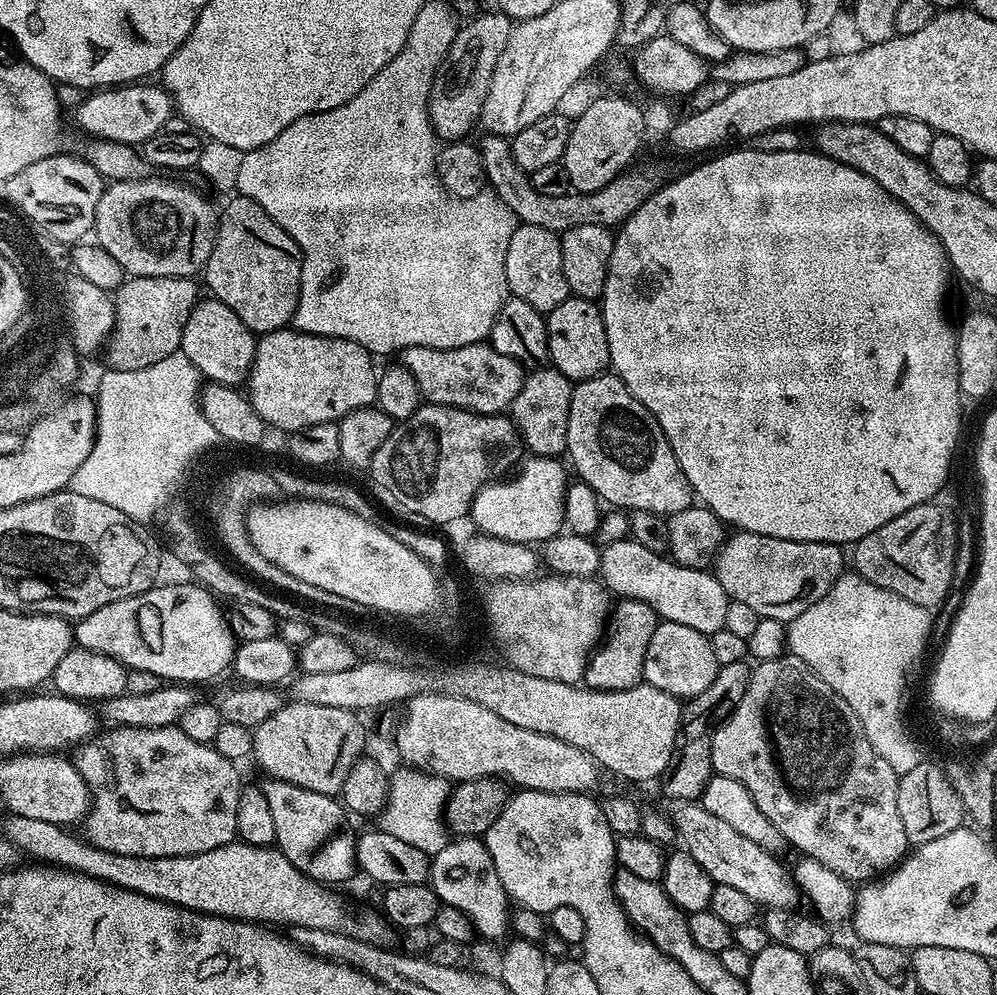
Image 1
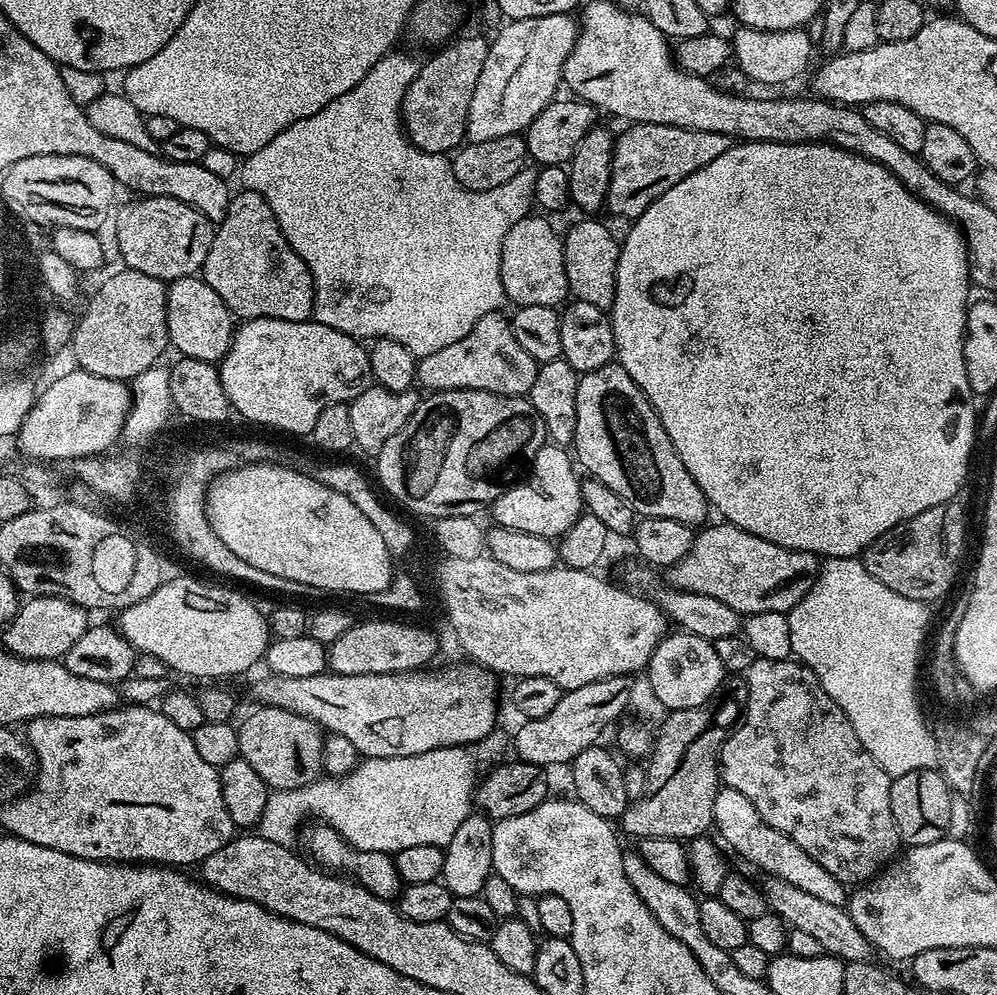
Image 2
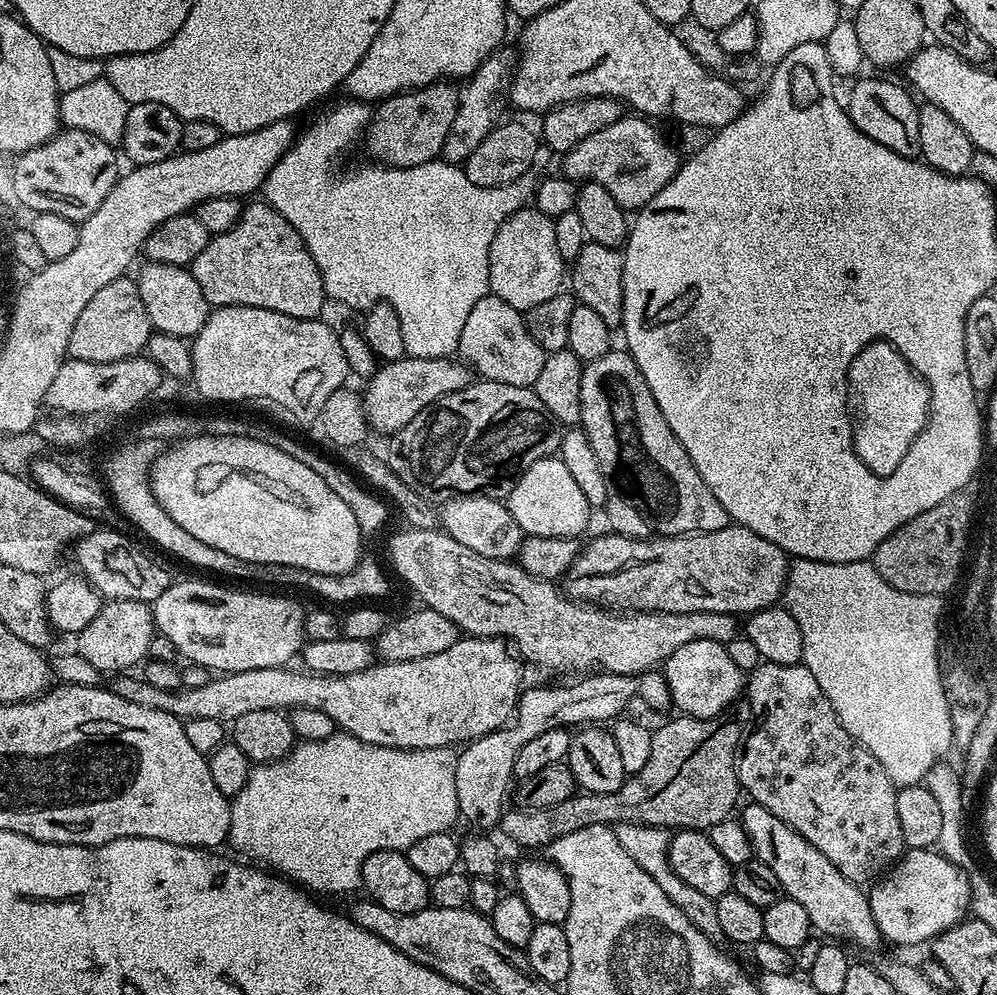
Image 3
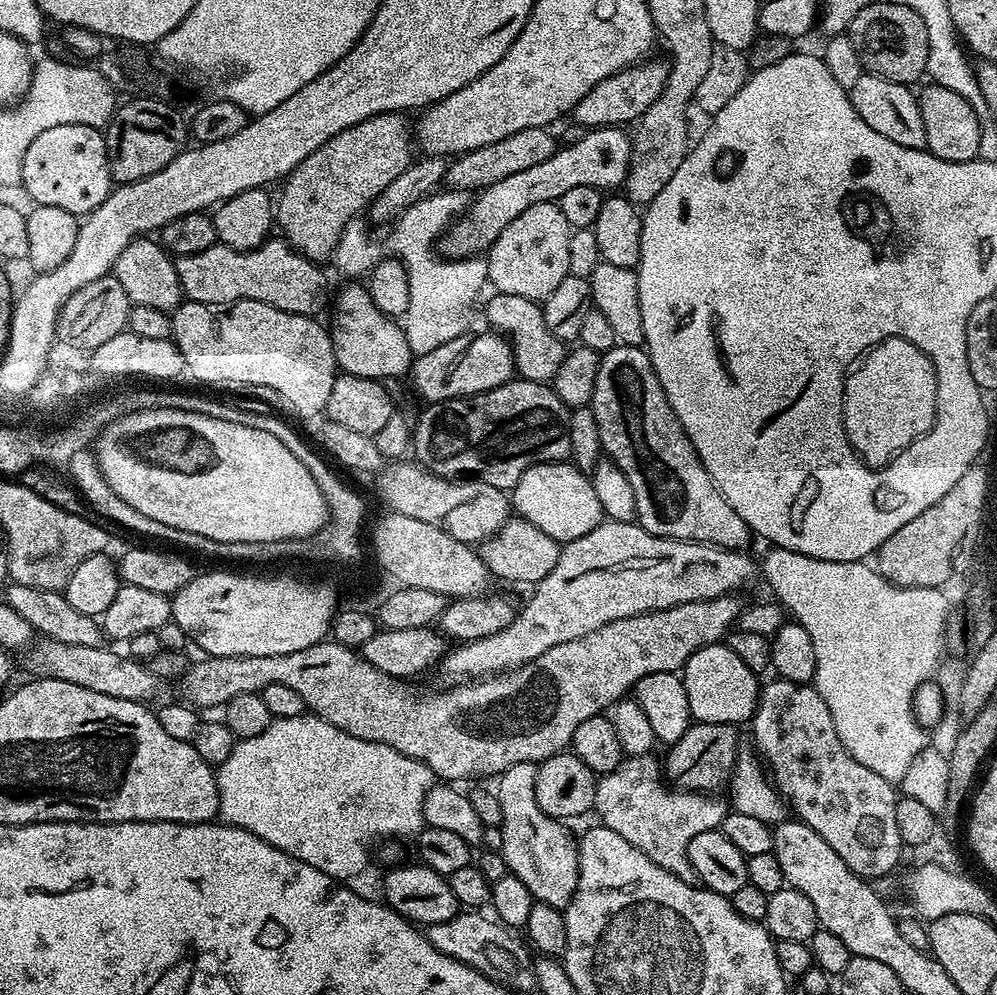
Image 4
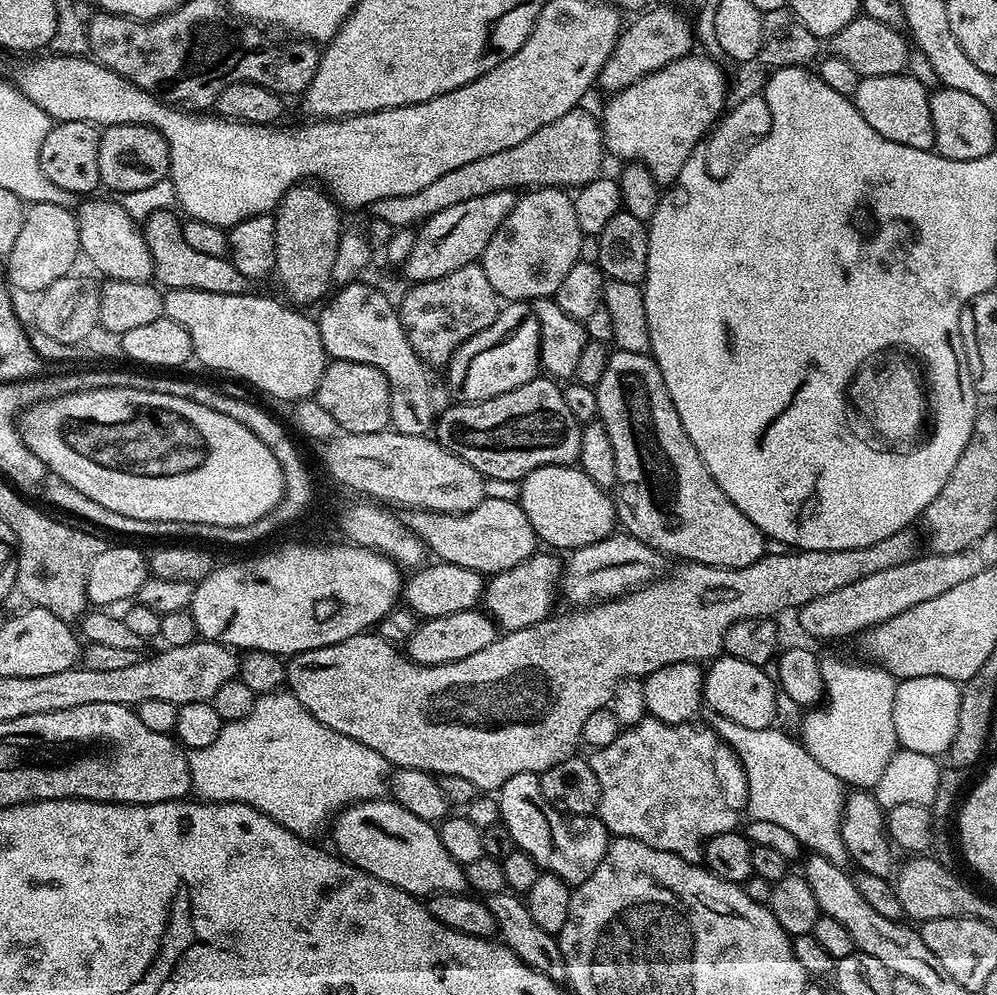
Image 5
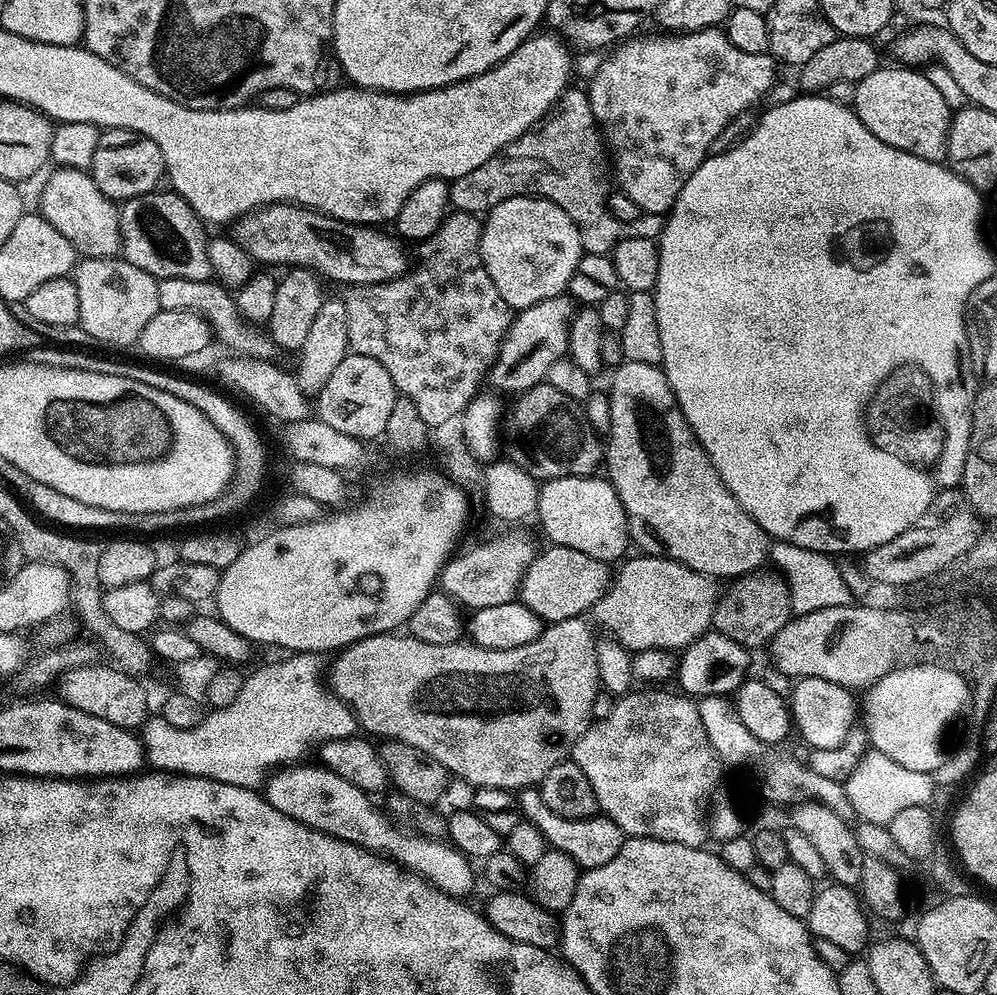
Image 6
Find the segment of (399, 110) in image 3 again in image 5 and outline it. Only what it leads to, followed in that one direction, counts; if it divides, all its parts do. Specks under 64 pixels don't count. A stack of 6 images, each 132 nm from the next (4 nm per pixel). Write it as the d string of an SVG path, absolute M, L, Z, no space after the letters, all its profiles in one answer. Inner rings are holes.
M301 182L295 184L282 197L274 209L274 215L276 217L275 279L280 279L285 294L289 296L287 299L293 305L304 306L300 304L312 304L320 299L323 301L329 295L328 287L333 287L334 284L332 279L334 254L338 254L338 242L342 231L340 205L323 187L312 182Z

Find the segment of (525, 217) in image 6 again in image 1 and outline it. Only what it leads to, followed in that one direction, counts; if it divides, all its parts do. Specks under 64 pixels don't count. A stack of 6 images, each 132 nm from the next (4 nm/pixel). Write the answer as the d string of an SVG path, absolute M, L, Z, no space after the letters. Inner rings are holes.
M517 223L514 234L510 238L510 246L506 246L506 282L508 283L509 293L515 299L534 306L534 310L538 310L541 314L546 314L550 310L554 310L554 306L566 302L570 293L566 282L566 274L562 274L560 236L542 226Z

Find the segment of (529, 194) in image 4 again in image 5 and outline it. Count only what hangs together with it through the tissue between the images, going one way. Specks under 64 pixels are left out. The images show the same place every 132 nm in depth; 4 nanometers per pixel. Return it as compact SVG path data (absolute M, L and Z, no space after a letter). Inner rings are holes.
M498 190L494 194L482 194L482 198L470 198L467 202L458 202L458 206L446 206L438 214L427 217L416 232L414 250L403 265L402 272L409 276L409 281L421 284L434 278L446 278L462 266L475 264L481 259L498 226L514 210L518 196L512 190Z

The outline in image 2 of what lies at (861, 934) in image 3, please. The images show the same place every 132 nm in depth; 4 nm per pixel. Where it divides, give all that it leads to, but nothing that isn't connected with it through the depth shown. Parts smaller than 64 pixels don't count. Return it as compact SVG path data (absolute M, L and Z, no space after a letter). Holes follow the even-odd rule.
M721 787L720 793L714 798L712 822L715 831L720 831L719 839L729 849L732 847L742 859L749 860L750 863L757 864L762 871L768 872L764 874L790 882L790 886L798 886L798 890L814 894L814 898L819 898L821 902L839 905L845 903L846 885L838 878L834 878L834 874L818 866L818 862L814 862L814 858L810 858L810 854L806 854L806 850L798 846L798 842L786 838L785 833L770 827L758 814L758 810L754 810L750 798L738 794L738 790Z

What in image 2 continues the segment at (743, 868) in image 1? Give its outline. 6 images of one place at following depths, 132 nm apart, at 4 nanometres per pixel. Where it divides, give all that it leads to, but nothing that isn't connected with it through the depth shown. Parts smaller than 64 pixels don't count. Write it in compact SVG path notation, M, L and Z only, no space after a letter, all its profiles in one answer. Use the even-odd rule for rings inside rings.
M768 878L765 881L762 887L764 897L768 900L768 907L784 919L789 929L796 929L815 937L827 955L836 956L839 960L868 962L873 959L872 943L866 938L866 934L862 934L862 930L858 930L858 926L854 926L847 907L821 902L819 898L814 898L814 894L806 894L804 890L798 890L798 886L790 886L790 882L785 880Z

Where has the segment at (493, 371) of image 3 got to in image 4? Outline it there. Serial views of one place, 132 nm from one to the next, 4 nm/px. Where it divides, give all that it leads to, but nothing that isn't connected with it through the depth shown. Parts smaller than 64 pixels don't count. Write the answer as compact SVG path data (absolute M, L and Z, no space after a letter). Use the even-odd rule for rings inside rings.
M496 292L488 300L484 316L488 319L487 327L511 343L512 357L516 363L515 371L519 379L533 380L539 384L552 381L554 374L558 374L558 366L562 366L566 344L565 341L554 338L554 334L550 334L546 327L543 307L537 301L518 298L518 294Z

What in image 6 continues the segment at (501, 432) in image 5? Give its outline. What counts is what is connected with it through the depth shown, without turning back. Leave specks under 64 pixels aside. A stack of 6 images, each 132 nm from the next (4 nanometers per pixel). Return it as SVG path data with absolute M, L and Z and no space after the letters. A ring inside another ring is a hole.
M547 382L535 384L515 397L512 409L507 409L502 420L502 448L508 451L507 459L521 467L539 482L562 478L563 476L590 476L602 464L602 440L592 429L583 407L577 401L566 398L566 394L554 390Z

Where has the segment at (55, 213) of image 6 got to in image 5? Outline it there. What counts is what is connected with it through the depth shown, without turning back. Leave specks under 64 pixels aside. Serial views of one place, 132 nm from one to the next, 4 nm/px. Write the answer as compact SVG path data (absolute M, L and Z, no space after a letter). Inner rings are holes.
M88 198L88 200L79 205L78 211L76 212L76 221L80 227L80 250L81 253L86 257L88 255L88 260L97 268L98 271L104 275L104 278L108 280L125 280L126 282L148 282L153 279L154 273L152 270L152 258L150 256L150 246L146 246L146 238L144 237L141 225L138 223L138 220L135 220L126 209L123 208L120 204L115 204L112 200L92 200L96 198Z

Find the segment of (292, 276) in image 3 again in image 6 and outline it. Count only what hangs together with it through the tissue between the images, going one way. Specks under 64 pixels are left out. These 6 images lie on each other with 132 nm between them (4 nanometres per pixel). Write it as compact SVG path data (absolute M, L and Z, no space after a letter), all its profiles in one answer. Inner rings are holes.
M160 191L135 196L119 205L123 259L138 266L138 270L146 270L146 274L155 276L157 281L166 278L213 279L208 257L209 237L204 236L205 221L194 214L192 207L178 193Z

